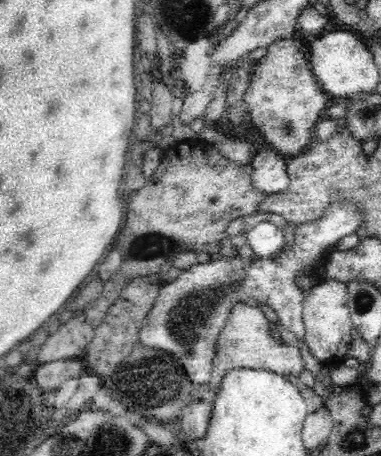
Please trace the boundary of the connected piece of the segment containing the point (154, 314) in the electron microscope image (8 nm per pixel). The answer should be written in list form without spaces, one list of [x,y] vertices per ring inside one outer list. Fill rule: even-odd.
[[[337,198],[323,210],[321,218],[295,226],[293,244],[285,250],[281,248],[281,252],[275,256],[257,256],[251,262],[243,262],[237,256],[233,260],[217,258],[189,270],[181,270],[177,280],[169,284],[161,282],[159,296],[141,324],[139,342],[147,348],[171,352],[171,356],[175,356],[185,368],[189,380],[201,390],[207,388],[207,382],[211,380],[221,330],[229,320],[233,306],[239,302],[251,306],[257,306],[257,302],[269,304],[279,314],[279,324],[293,332],[299,342],[303,342],[303,292],[293,284],[295,274],[303,268],[307,272],[317,268],[331,246],[337,246],[341,238],[355,234],[363,224],[365,212],[361,210],[361,202]]]

